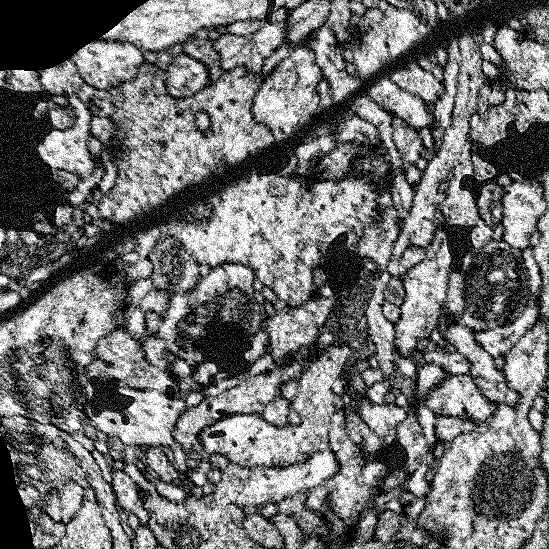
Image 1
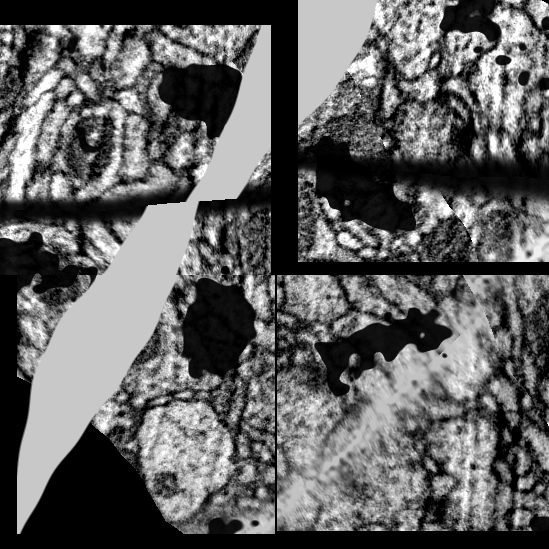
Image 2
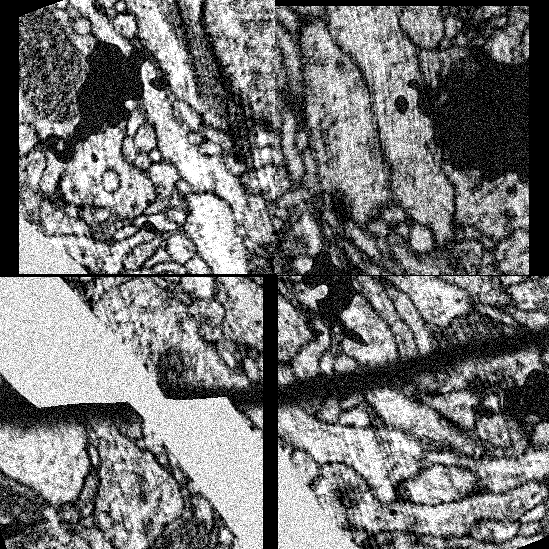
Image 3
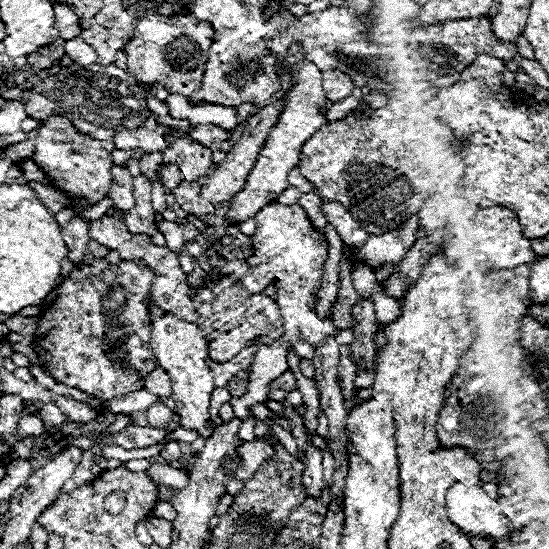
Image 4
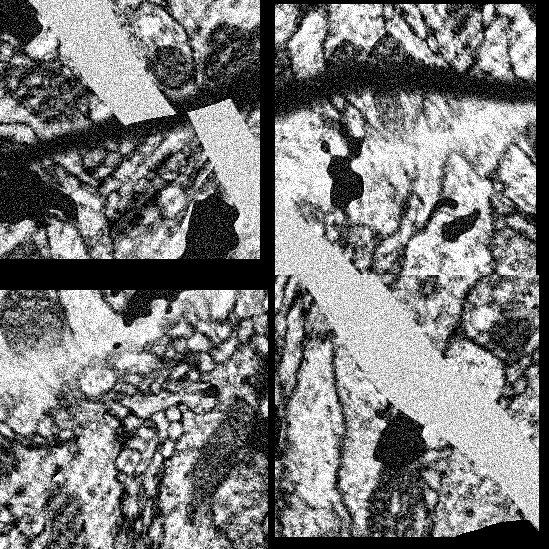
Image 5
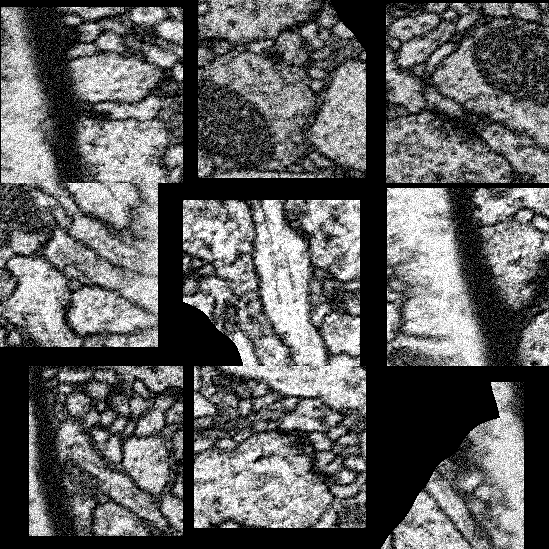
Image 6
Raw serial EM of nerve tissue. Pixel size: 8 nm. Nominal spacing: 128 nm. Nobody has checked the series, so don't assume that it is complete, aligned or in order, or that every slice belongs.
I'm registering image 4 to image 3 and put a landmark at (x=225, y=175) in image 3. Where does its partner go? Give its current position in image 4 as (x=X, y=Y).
(x=233, y=478)

